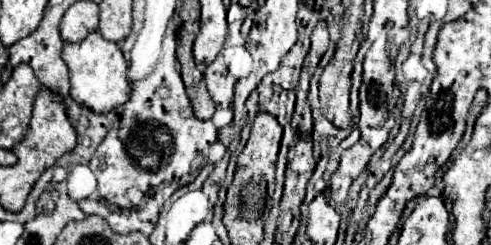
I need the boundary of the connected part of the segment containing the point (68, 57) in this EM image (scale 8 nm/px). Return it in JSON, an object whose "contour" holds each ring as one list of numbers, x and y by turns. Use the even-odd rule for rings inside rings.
{"contour":[[98,31,90,33,82,43,66,43,62,49,62,61,68,67,70,97,78,105,94,113,110,113,128,101,130,81,124,55,116,43,106,41]]}

